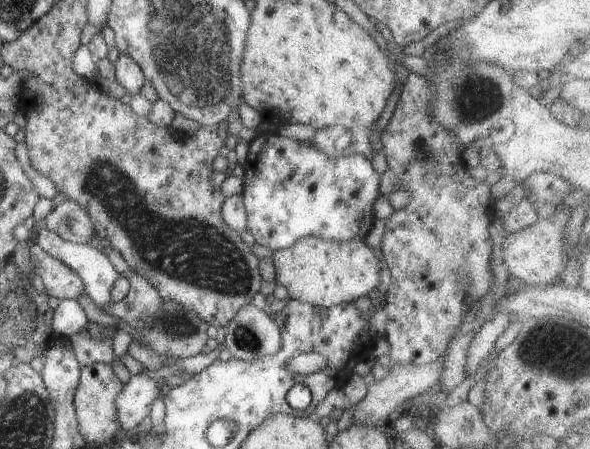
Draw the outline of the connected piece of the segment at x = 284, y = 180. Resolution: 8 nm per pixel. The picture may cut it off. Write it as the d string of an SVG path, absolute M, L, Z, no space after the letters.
M260 131L248 144L248 153L242 165L241 194L246 214L246 229L255 243L267 247L270 251L276 251L287 248L304 236L337 242L348 241L353 237L364 239L375 220L372 204L378 197L380 177L364 155L329 156L308 141L292 140L280 136L276 131Z

